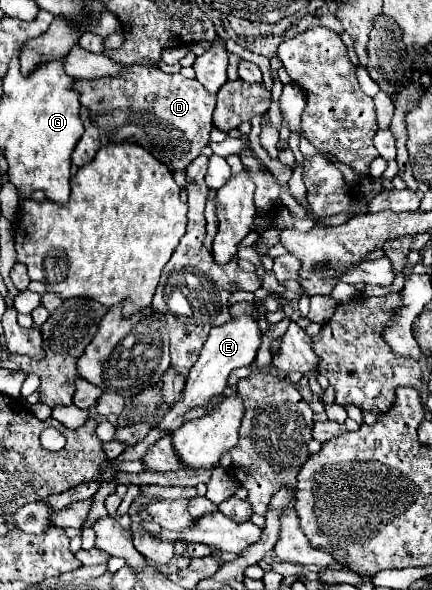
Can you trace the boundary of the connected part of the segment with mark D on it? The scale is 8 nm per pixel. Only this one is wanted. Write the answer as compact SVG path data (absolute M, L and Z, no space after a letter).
M128 66L126 74L118 78L78 80L76 88L82 104L80 118L86 128L72 158L78 168L90 164L104 144L132 140L150 148L160 162L176 172L186 170L210 142L216 96L208 94L198 80L188 80L182 74L164 74L156 66Z

